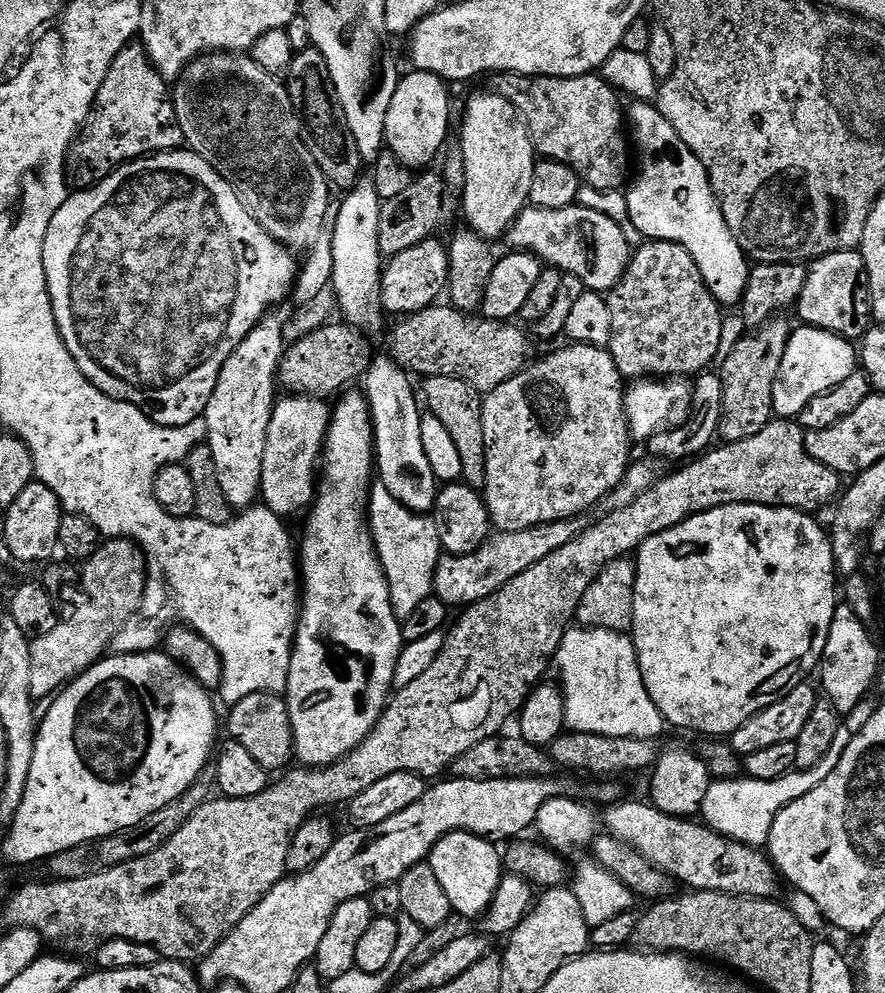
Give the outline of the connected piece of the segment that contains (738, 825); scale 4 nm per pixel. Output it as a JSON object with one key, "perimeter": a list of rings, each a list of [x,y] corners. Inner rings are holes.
{"perimeter":[[[815,768],[793,770],[782,778],[773,780],[747,778],[716,780],[710,788],[710,802],[700,807],[699,815],[703,823],[714,829],[718,835],[736,840],[739,844],[763,849],[770,838],[770,830],[774,826],[774,818],[777,814],[786,806],[790,806],[790,802],[802,798],[802,794],[814,790],[816,783],[818,783],[818,772]]]}

